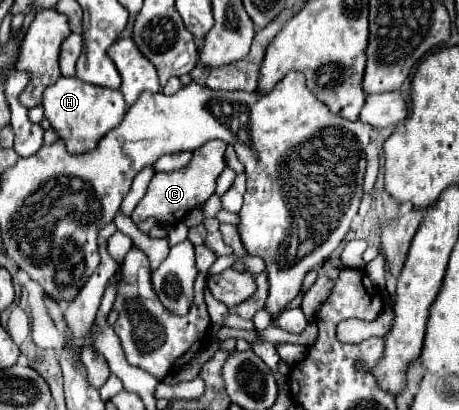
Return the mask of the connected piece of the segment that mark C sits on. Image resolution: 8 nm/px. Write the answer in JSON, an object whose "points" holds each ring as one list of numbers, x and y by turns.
{"points":[[210,140,208,144,192,152,192,160,182,170,170,174,154,174,144,198,138,202,138,206,132,212,134,224,140,224,148,216,154,216,158,222,164,224,178,224,196,204,206,202,206,188,214,188,218,176,226,168,224,150,226,150,226,142]]}

